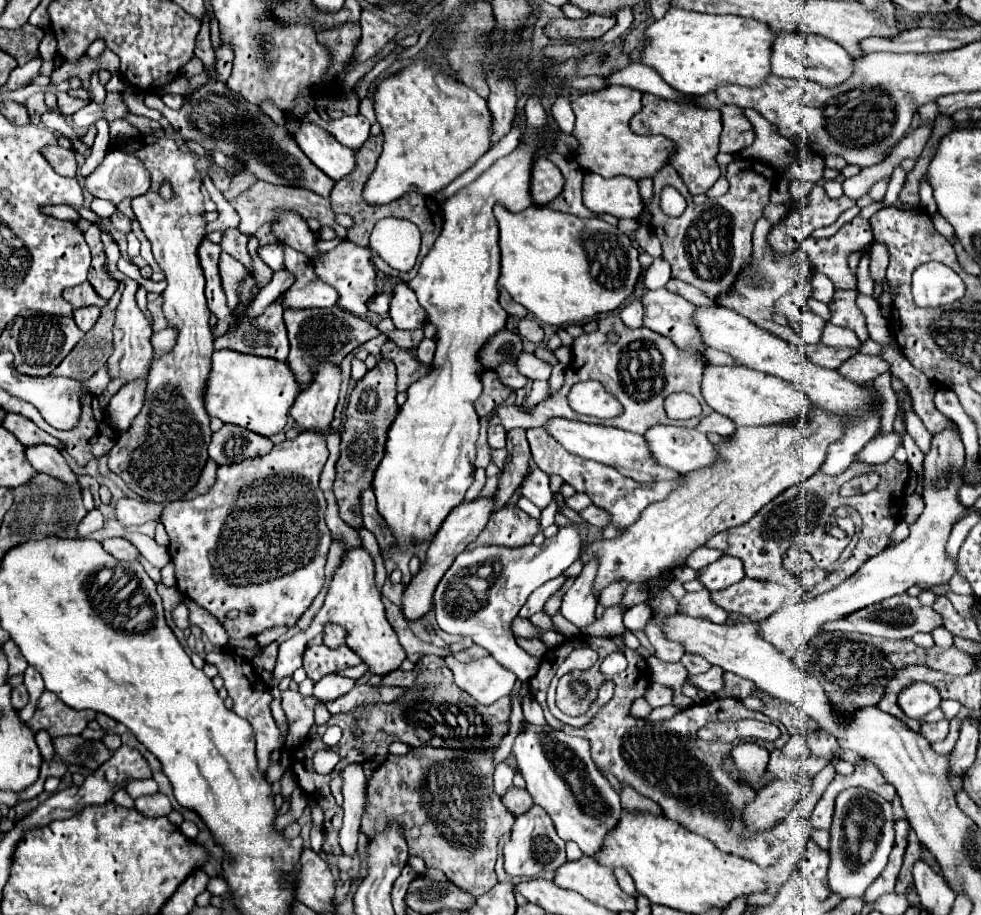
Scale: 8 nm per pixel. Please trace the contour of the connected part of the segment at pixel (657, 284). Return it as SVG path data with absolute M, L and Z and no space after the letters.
M655 258L655 262L645 272L645 288L655 290L663 288L671 280L671 268L665 258Z

